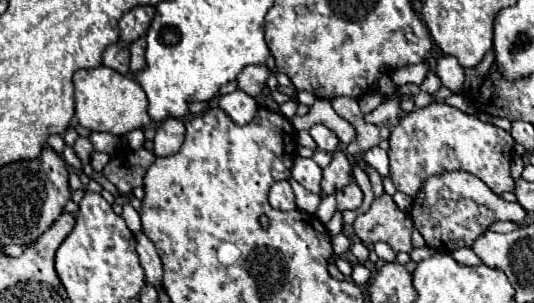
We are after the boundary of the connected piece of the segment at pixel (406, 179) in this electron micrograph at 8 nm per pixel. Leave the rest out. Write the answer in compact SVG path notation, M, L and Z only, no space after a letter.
M430 103L428 107L406 113L390 133L390 177L398 191L414 197L422 181L434 173L464 169L480 177L496 195L514 191L510 175L514 139L508 131L466 115L446 103Z

